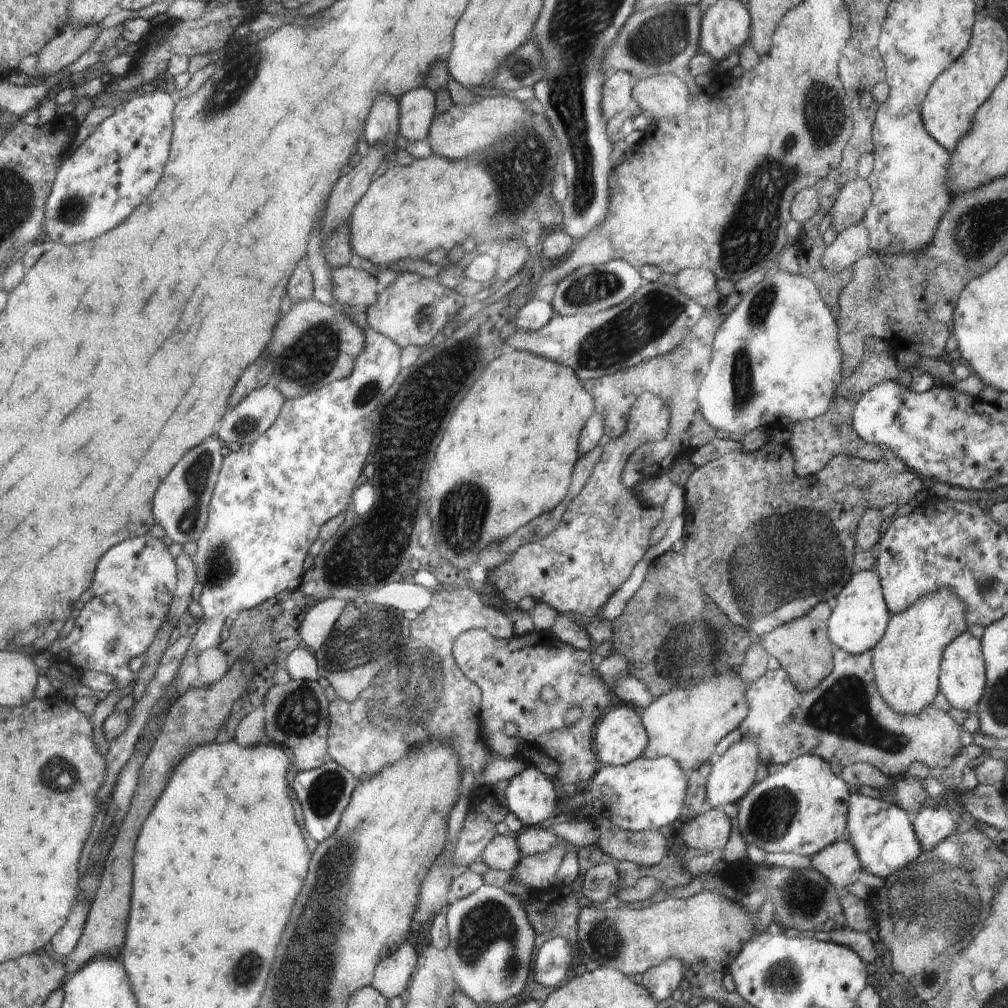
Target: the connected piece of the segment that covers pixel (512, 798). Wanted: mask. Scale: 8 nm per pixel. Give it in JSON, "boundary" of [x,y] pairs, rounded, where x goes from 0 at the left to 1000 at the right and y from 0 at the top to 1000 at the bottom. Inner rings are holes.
{"boundary":[[[526,756],[516,768],[505,773],[501,793],[505,806],[512,808],[520,820],[538,819],[548,810],[552,796],[548,776]]]}

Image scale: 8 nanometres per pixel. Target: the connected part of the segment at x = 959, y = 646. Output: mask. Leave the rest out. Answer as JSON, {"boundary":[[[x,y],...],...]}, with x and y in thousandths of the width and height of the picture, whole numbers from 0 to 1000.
{"boundary":[[[960,625],[952,630],[946,637],[938,643],[936,650],[936,657],[932,667],[932,686],[938,691],[938,694],[944,701],[960,705],[964,700],[968,700],[971,694],[975,692],[978,685],[979,677],[976,677],[976,671],[979,671],[979,663],[976,663],[976,655],[974,655],[975,642],[972,634],[968,634]]]}

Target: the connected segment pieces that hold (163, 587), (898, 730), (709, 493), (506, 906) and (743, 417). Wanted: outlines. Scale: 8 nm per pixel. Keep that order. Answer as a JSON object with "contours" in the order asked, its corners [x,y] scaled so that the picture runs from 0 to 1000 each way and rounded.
{"contours":[[[[141,531],[111,544],[111,548],[107,548],[107,552],[103,552],[103,556],[99,558],[95,579],[93,579],[94,590],[89,599],[85,598],[80,606],[73,625],[51,639],[49,646],[55,655],[67,664],[73,663],[76,667],[99,666],[110,669],[118,680],[117,684],[125,683],[131,677],[135,677],[137,669],[129,665],[129,655],[133,655],[136,651],[143,651],[154,638],[163,618],[166,618],[179,577],[177,563],[173,550],[165,542],[163,535],[153,531]]],[[[833,644],[828,647],[828,665],[824,667],[825,671],[821,671],[821,675],[817,675],[817,679],[813,679],[813,683],[808,683],[806,687],[800,687],[800,688],[794,688],[790,687],[790,683],[786,681],[784,673],[782,673],[782,667],[773,662],[767,666],[760,666],[760,669],[756,673],[752,673],[750,677],[745,677],[740,683],[740,693],[742,699],[742,708],[741,712],[733,718],[733,723],[737,728],[738,732],[749,735],[753,741],[754,754],[757,754],[760,760],[766,758],[777,758],[784,757],[786,753],[792,752],[796,749],[812,749],[816,751],[817,754],[821,755],[821,758],[831,758],[834,761],[840,761],[845,757],[861,757],[866,761],[871,762],[875,768],[878,768],[880,771],[885,773],[890,773],[893,770],[897,770],[901,760],[905,756],[915,756],[922,760],[924,764],[931,764],[933,762],[938,762],[942,760],[944,752],[948,750],[948,746],[953,744],[952,742],[952,721],[950,717],[940,708],[932,702],[929,702],[927,698],[923,698],[916,702],[915,705],[902,709],[901,707],[893,707],[888,705],[873,688],[872,684],[870,683],[868,668],[866,665],[865,657],[865,648],[864,646],[856,647],[855,649],[846,650],[845,648],[839,647],[838,645]]],[[[762,436],[761,439],[754,446],[738,449],[738,447],[730,447],[719,450],[714,454],[708,455],[695,463],[689,463],[688,468],[683,473],[682,479],[679,482],[680,501],[679,501],[679,522],[677,527],[677,536],[679,536],[678,549],[679,556],[683,563],[683,567],[686,567],[687,573],[694,577],[695,583],[703,587],[710,599],[718,604],[719,608],[725,612],[726,617],[734,619],[735,622],[741,623],[748,627],[748,632],[753,634],[762,631],[764,626],[769,626],[770,622],[776,618],[784,617],[790,613],[801,610],[802,605],[807,601],[817,596],[825,598],[832,587],[840,581],[847,569],[846,560],[850,549],[850,536],[852,523],[855,512],[860,507],[855,507],[857,496],[861,494],[861,490],[869,490],[869,492],[877,492],[877,500],[888,498],[892,503],[900,501],[908,492],[915,486],[915,478],[911,471],[903,470],[903,466],[890,469],[880,456],[860,457],[851,456],[851,453],[845,454],[837,449],[833,452],[828,452],[825,458],[821,459],[815,467],[812,467],[809,471],[803,473],[795,473],[789,467],[789,449],[779,440],[767,440]]],[[[482,876],[467,888],[448,893],[441,906],[445,936],[440,944],[455,982],[464,984],[474,996],[496,997],[504,990],[512,989],[522,978],[530,938],[530,925],[514,891],[502,886],[498,880]]],[[[762,270],[720,315],[710,331],[710,353],[706,353],[706,369],[693,387],[698,415],[710,427],[722,431],[742,431],[754,423],[783,423],[815,413],[824,403],[823,397],[833,381],[835,348],[831,342],[832,325],[821,308],[809,279],[782,270]]]]}

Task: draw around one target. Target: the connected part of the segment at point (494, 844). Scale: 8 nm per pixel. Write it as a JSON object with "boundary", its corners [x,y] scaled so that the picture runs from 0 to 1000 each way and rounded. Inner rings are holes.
{"boundary":[[[508,826],[489,829],[477,849],[485,861],[494,863],[510,863],[517,851],[512,827]]]}

